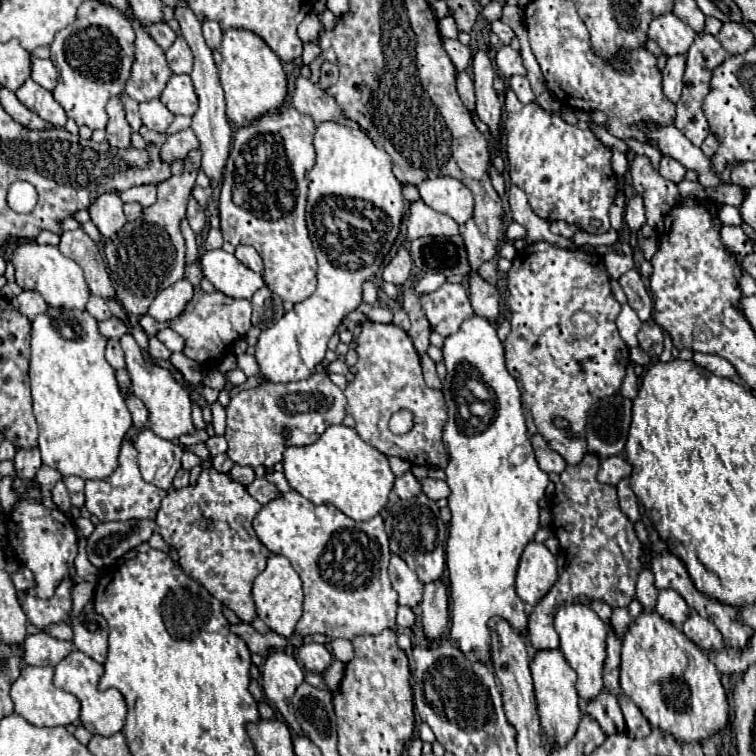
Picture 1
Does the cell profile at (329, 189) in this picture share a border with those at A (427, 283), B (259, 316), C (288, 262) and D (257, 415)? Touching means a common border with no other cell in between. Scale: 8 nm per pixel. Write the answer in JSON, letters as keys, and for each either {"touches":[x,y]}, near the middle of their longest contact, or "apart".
{"A":"apart","B":{"touches":[275,321]},"C":{"touches":[305,219]},"D":{"touches":[289,381]}}

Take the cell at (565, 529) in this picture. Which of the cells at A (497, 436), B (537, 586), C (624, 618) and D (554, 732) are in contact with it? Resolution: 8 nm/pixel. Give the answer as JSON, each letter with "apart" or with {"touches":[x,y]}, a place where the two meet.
{"A":{"touches":[525,624]},"B":{"touches":[549,589]},"C":{"touches":[625,605]},"D":{"touches":[545,649]}}

